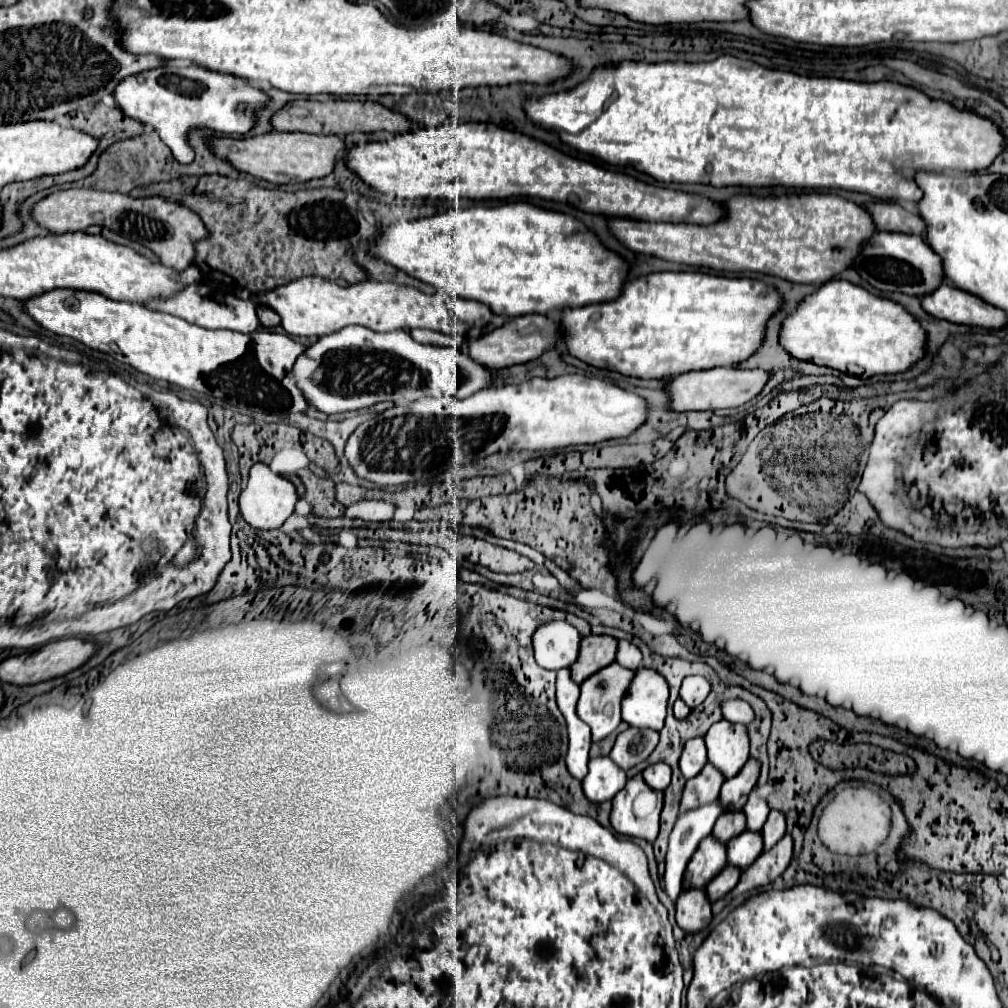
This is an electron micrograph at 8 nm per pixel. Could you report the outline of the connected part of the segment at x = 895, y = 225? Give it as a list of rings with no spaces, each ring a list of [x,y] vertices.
[[[867,202],[863,208],[871,214],[877,230],[919,234],[919,236],[925,232],[923,220],[917,214],[903,210],[895,202]]]

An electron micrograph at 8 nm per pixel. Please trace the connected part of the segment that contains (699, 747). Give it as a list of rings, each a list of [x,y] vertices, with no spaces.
[[[693,738],[685,744],[681,760],[679,760],[679,768],[685,780],[695,778],[697,772],[701,772],[701,768],[707,764],[707,750],[705,750],[705,742],[703,738]]]

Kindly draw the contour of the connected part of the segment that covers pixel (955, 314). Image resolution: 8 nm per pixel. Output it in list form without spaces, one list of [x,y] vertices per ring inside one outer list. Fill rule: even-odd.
[[[941,284],[931,294],[919,296],[919,300],[927,314],[949,322],[983,328],[1001,328],[1007,322],[1007,314],[1003,310],[949,284]]]

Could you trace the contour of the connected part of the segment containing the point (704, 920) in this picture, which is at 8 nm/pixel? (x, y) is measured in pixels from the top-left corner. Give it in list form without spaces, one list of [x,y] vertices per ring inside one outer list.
[[[681,892],[677,904],[677,924],[683,932],[701,932],[711,922],[711,902],[703,892]]]

